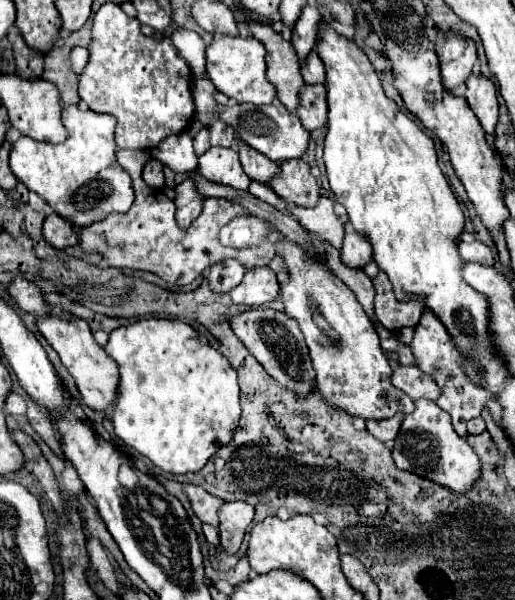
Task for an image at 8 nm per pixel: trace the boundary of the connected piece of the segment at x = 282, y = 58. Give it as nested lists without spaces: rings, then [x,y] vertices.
[[[246,18],[250,36],[260,40],[266,46],[266,64],[268,64],[268,80],[278,90],[278,100],[294,112],[298,106],[298,94],[304,86],[300,76],[300,60],[288,40],[284,40],[270,26],[260,24],[252,18]]]

